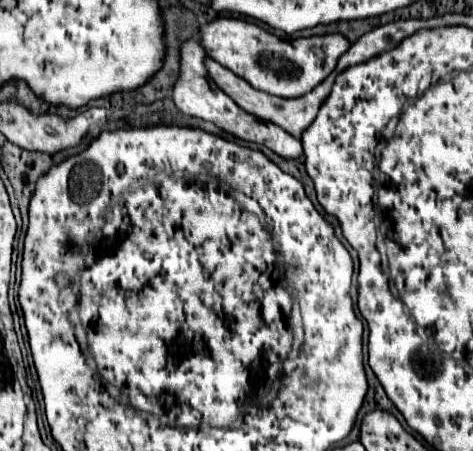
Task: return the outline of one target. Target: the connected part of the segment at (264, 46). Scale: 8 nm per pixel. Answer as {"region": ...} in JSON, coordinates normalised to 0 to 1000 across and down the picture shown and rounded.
{"region":[[[457,42],[431,55],[427,100],[452,135],[520,175],[533,193],[588,215],[634,215],[660,202],[706,157],[719,122],[740,104],[736,86],[719,73],[596,91],[579,73],[516,42]]]}

